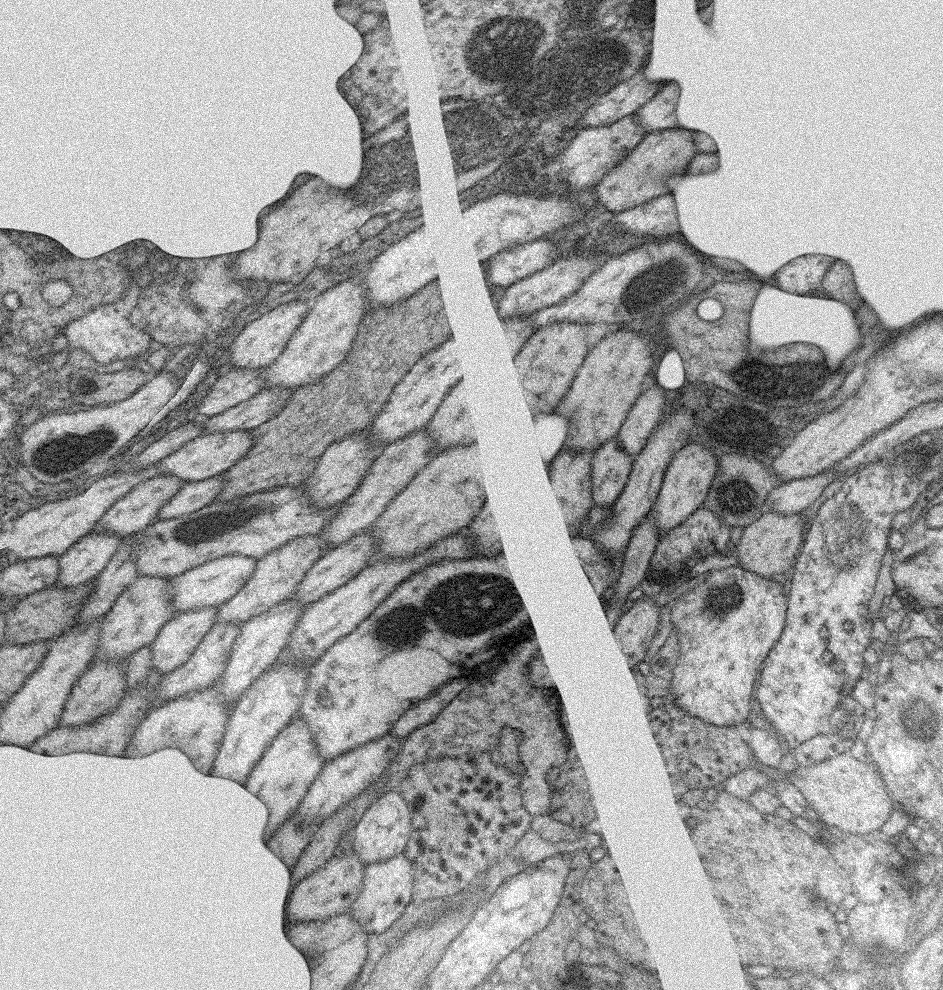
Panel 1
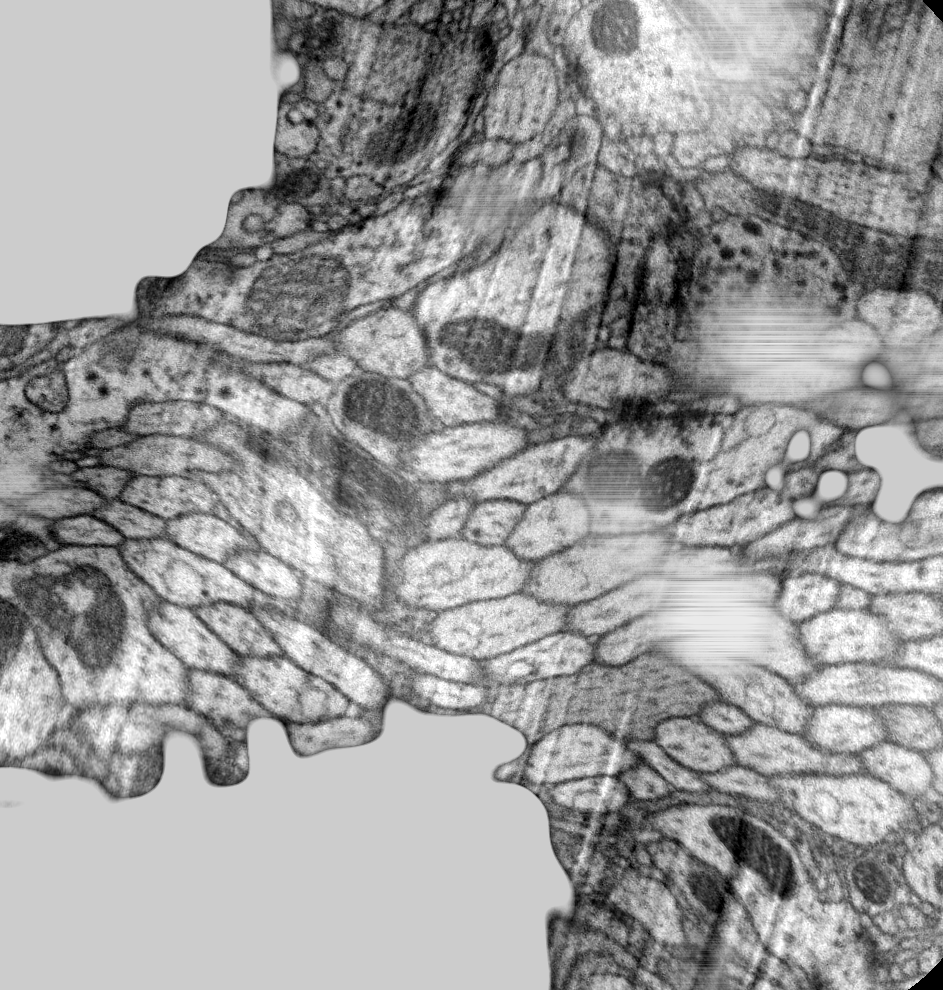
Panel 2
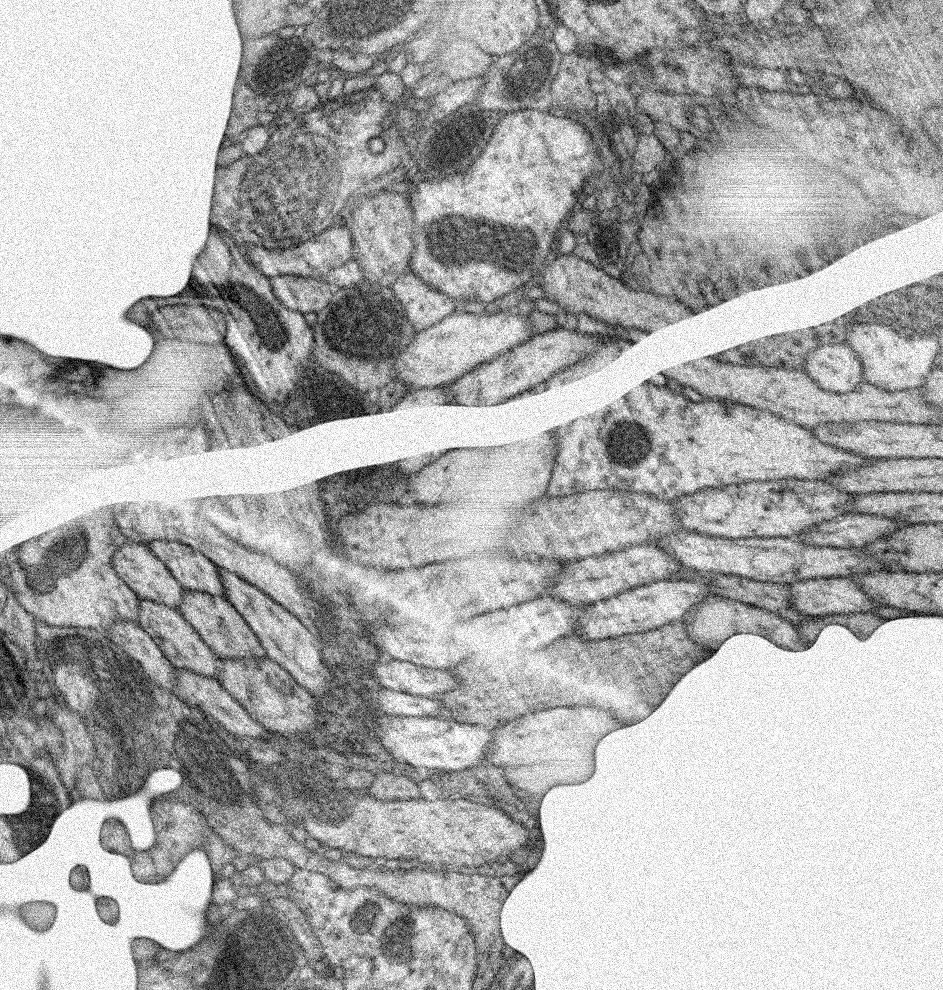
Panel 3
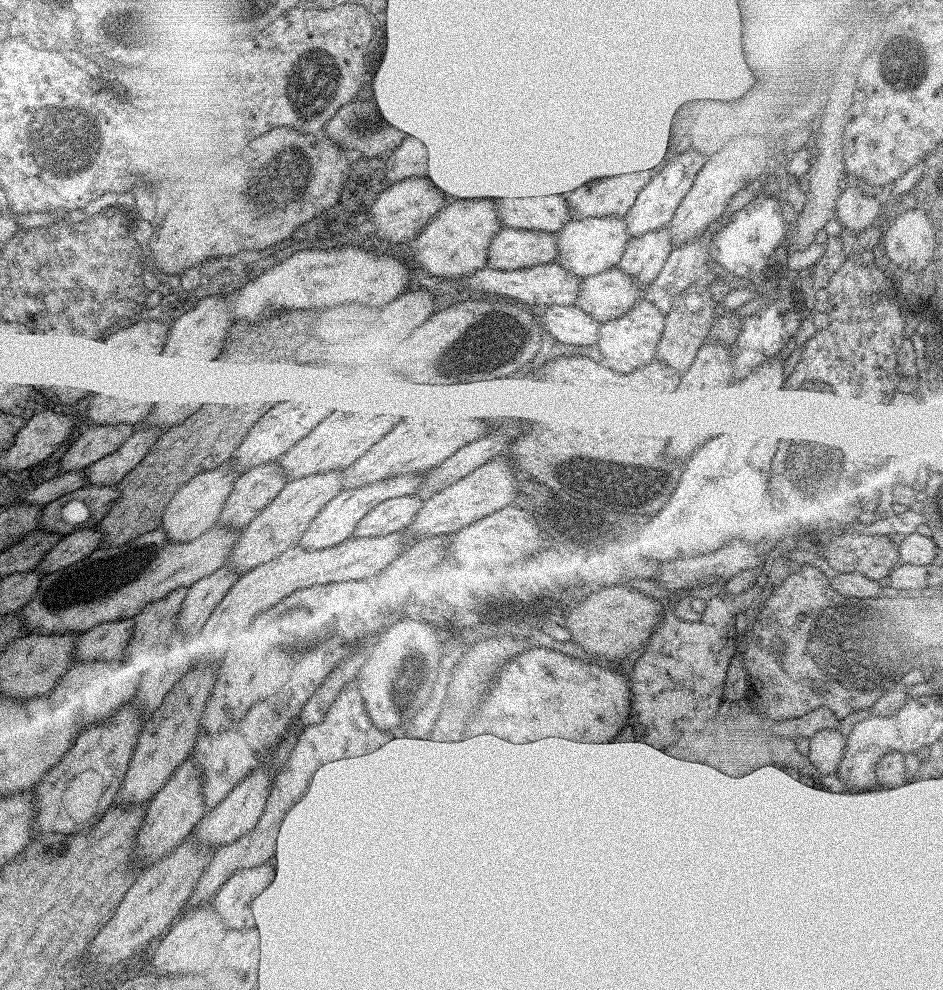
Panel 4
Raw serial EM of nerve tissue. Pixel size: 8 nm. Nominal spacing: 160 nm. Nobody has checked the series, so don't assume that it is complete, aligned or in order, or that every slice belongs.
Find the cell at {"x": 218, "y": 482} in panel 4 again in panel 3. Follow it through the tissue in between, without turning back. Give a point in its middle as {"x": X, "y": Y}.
{"x": 649, "y": 607}

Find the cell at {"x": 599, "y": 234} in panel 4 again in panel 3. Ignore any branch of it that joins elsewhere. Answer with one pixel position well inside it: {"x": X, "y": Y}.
{"x": 148, "y": 516}

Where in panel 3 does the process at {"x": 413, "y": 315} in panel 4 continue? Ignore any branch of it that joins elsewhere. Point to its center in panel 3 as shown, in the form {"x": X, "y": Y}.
{"x": 395, "y": 675}

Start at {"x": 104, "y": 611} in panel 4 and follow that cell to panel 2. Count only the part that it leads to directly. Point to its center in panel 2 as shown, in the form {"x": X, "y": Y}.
{"x": 762, "y": 696}

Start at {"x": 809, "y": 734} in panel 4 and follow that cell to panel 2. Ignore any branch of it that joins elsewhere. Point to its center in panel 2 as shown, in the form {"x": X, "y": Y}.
{"x": 299, "y": 181}

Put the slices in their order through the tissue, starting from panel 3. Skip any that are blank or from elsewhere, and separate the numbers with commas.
3, 2, 1, 4

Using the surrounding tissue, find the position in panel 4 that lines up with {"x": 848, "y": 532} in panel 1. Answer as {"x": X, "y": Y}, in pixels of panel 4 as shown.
{"x": 691, "y": 632}

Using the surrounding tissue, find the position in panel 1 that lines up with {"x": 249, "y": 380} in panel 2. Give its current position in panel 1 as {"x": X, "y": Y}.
{"x": 814, "y": 438}

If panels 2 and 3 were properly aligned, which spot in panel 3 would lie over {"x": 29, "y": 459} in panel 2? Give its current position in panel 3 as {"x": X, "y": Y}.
{"x": 33, "y": 356}

